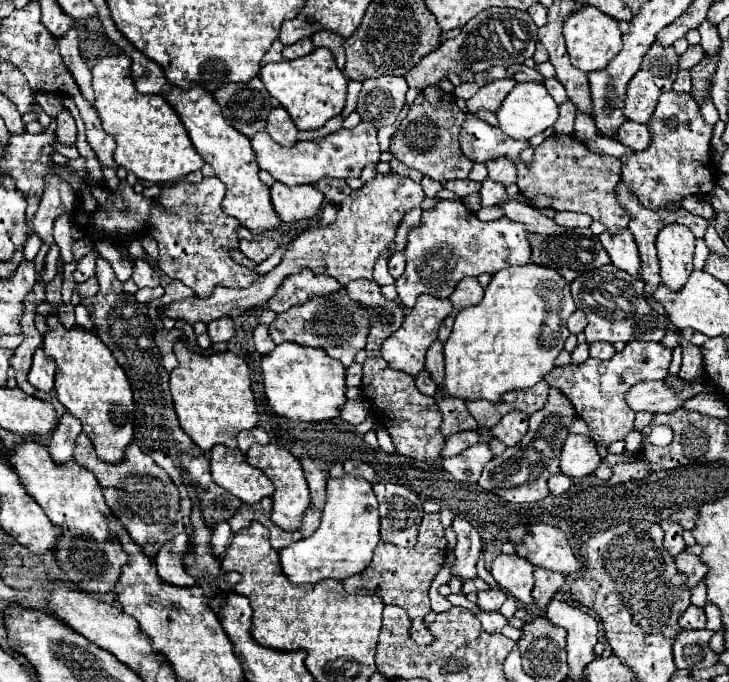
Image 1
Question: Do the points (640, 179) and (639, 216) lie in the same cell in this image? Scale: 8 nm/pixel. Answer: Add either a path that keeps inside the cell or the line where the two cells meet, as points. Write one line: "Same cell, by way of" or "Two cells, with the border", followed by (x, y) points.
Two cells, with the border (621, 180), (624, 180), (624, 183), (638, 196), (642, 205), (648, 209), (656, 210), (665, 206), (671, 208), (681, 206)

